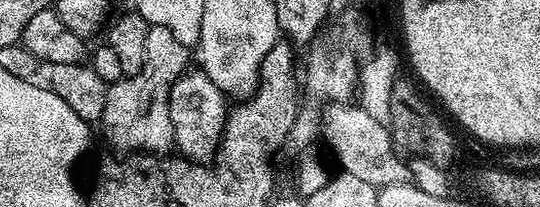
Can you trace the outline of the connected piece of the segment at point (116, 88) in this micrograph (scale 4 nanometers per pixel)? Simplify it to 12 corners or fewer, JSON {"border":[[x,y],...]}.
{"border":[[149,26],[137,74],[112,82],[99,125],[116,150],[168,154],[171,86],[189,47]]}

